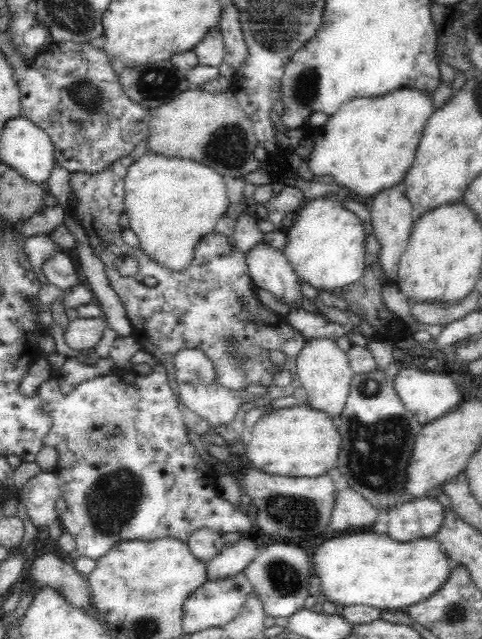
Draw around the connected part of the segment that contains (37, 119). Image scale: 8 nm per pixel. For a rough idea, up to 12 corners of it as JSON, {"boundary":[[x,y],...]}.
{"boundary":[[53,42],[19,81],[57,164],[95,175],[149,136],[109,57]]}

